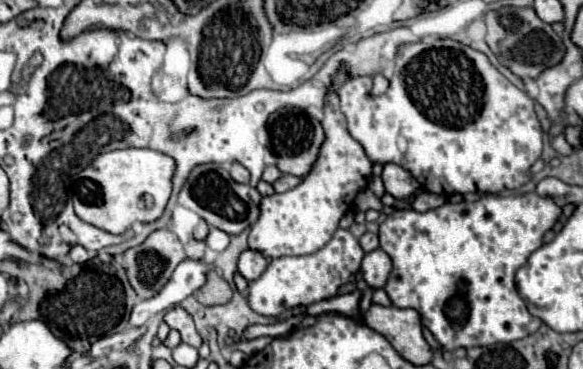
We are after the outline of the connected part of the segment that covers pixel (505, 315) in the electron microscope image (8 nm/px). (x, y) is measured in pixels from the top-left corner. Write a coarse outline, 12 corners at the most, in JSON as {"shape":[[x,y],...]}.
{"shape":[[483,195],[379,227],[395,307],[437,343],[539,329],[515,271],[561,207]]}

